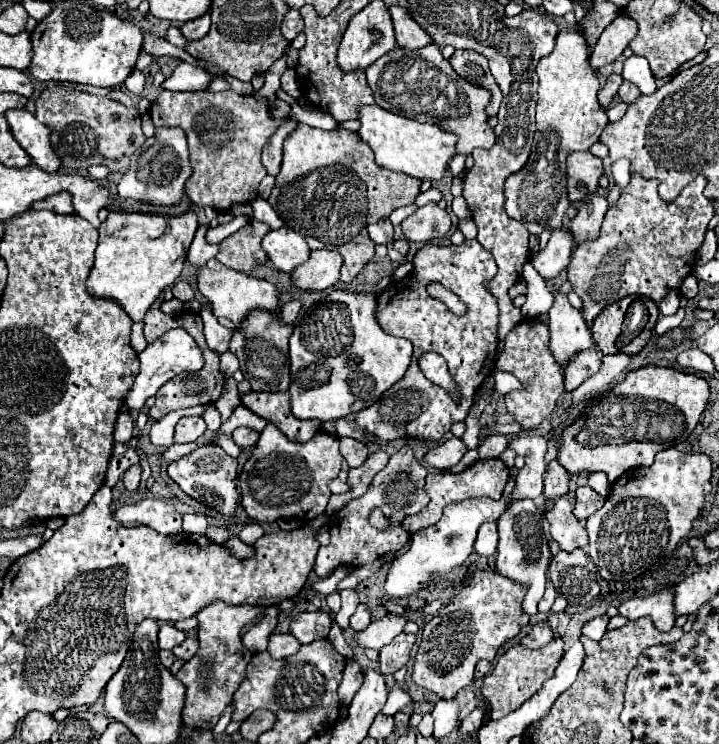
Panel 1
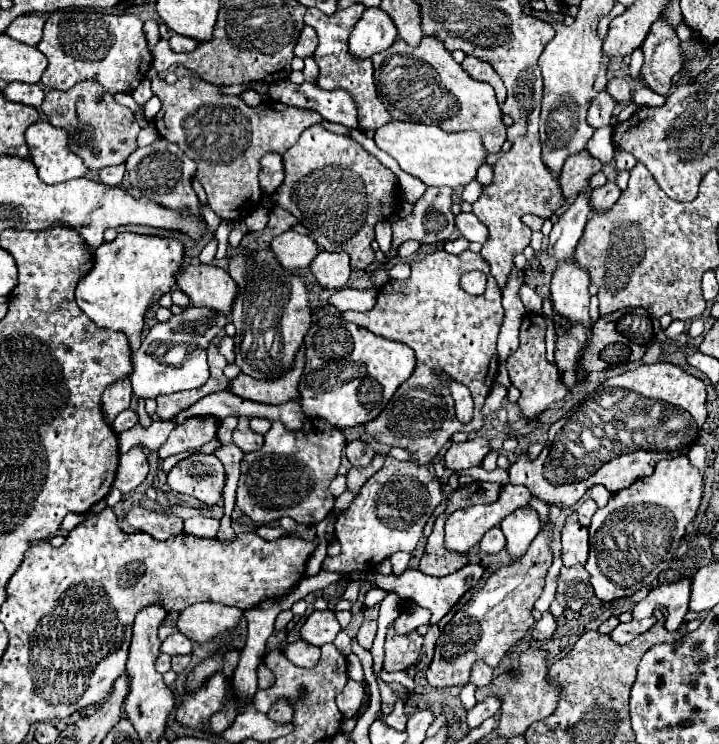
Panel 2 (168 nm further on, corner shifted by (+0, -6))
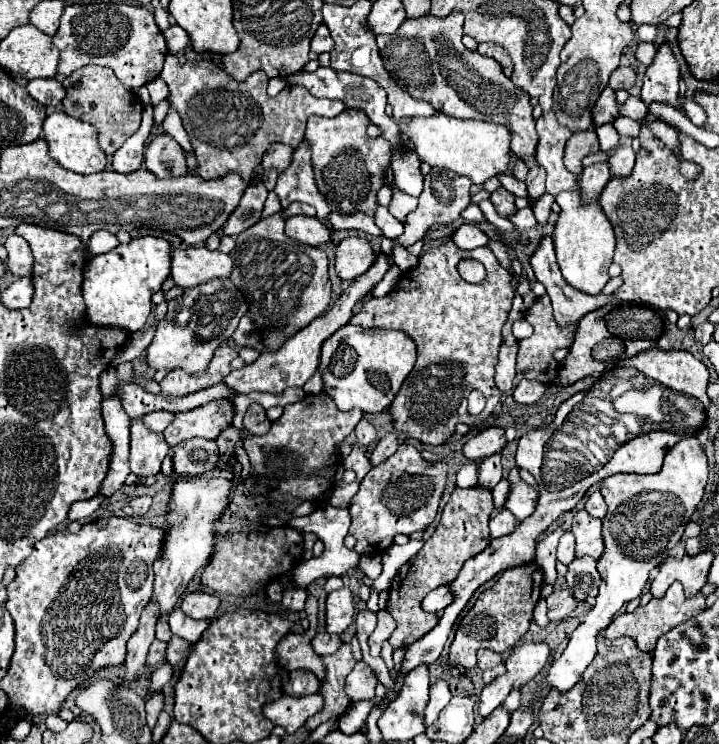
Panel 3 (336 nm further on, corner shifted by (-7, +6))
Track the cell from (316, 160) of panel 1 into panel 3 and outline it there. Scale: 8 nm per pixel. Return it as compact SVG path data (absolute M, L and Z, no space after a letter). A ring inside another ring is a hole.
M343 110L335 118L311 116L305 130L305 140L311 144L315 180L319 192L337 212L375 214L377 190L385 184L385 168L391 160L391 144L383 138L369 138L367 126L371 120L363 110Z

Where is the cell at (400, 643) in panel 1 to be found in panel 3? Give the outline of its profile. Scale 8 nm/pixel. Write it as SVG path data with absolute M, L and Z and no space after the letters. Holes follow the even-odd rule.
M473 486L467 490L455 488L447 506L443 508L443 514L441 514L441 520L439 520L435 534L425 542L425 546L407 564L403 564L399 568L397 576L391 582L387 612L397 622L397 628L389 638L393 648L407 648L413 642L417 642L419 638L423 638L429 630L435 628L435 624L439 622L439 616L425 612L421 608L421 600L433 588L455 580L461 566L469 558L477 556L479 552L483 552L489 546L491 538L489 538L487 524L489 524L493 510L495 510L495 506L493 506L493 498L491 498L491 490L479 488L479 486Z

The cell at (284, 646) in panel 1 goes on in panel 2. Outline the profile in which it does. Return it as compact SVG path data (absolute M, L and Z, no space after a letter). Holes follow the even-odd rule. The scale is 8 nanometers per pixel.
M298 640L298 642L292 642L288 644L282 654L296 666L300 668L314 668L318 664L318 658L320 658L320 648L312 646L312 644L306 644L304 640Z

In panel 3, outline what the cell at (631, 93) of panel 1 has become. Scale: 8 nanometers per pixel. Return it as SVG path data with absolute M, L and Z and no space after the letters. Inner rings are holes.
M619 66L609 80L609 86L613 90L629 90L635 84L635 70L631 66Z

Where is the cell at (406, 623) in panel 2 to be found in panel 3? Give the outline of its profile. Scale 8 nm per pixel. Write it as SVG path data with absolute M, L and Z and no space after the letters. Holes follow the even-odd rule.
M439 586L435 590L431 590L425 600L423 600L423 610L427 612L441 612L445 610L449 604L453 602L453 592L449 590L449 586Z

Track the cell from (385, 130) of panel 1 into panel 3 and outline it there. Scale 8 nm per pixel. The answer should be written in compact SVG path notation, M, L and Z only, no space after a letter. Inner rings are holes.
M437 114L431 118L403 118L399 120L399 128L403 134L411 136L421 162L469 176L473 184L485 184L489 178L505 174L511 164L511 130L503 124L487 120L459 120Z

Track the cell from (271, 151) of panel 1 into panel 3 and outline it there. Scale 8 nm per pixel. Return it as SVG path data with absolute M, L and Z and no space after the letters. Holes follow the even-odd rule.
M271 144L269 150L263 154L263 168L279 168L285 170L287 164L291 164L291 152L293 148L291 146L285 146L285 144Z

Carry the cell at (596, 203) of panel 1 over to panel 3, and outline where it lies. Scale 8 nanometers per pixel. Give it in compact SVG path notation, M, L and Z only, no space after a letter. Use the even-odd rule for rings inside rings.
M619 146L609 158L613 176L629 176L635 164L635 152L631 146Z

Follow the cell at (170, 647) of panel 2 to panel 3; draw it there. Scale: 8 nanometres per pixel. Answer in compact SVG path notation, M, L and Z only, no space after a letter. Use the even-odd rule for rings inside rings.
M175 608L169 616L169 626L171 626L171 632L175 636L181 636L185 638L187 642L197 642L201 638L201 634L205 632L205 628L209 626L211 620L195 620L195 618L189 618L187 614L183 614L181 608Z

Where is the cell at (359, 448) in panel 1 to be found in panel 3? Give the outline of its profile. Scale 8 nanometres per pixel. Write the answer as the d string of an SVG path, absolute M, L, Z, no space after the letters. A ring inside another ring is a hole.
M361 420L355 428L355 434L357 434L357 444L359 446L369 446L377 436L375 436L375 426L369 422L369 420Z

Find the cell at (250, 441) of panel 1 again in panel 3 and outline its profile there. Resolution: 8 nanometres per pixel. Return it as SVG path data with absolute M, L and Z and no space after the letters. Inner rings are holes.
M251 404L247 408L243 424L249 430L249 434L267 434L271 428L271 422L265 416L265 408L261 404Z

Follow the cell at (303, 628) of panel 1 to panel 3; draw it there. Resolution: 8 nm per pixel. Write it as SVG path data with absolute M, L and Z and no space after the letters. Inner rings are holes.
M343 586L327 596L327 632L341 634L353 622L355 616L355 602L353 592Z

